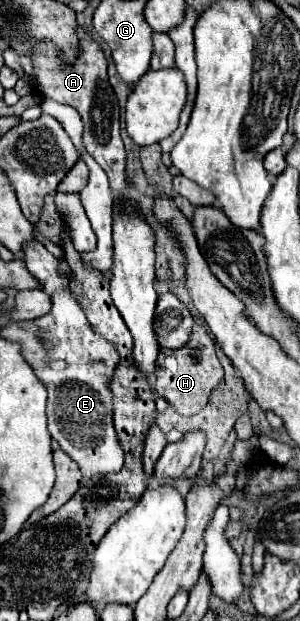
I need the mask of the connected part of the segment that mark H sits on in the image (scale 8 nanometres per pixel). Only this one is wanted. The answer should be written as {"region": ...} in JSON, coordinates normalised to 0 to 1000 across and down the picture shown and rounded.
{"region":[[[657,541],[657,548],[623,551],[597,564],[570,564],[570,570],[530,570],[517,583],[517,631],[543,638],[597,667],[643,670],[657,667],[697,641],[697,631],[743,612],[743,593],[730,586],[730,576],[717,573],[717,554],[697,541]]]}

